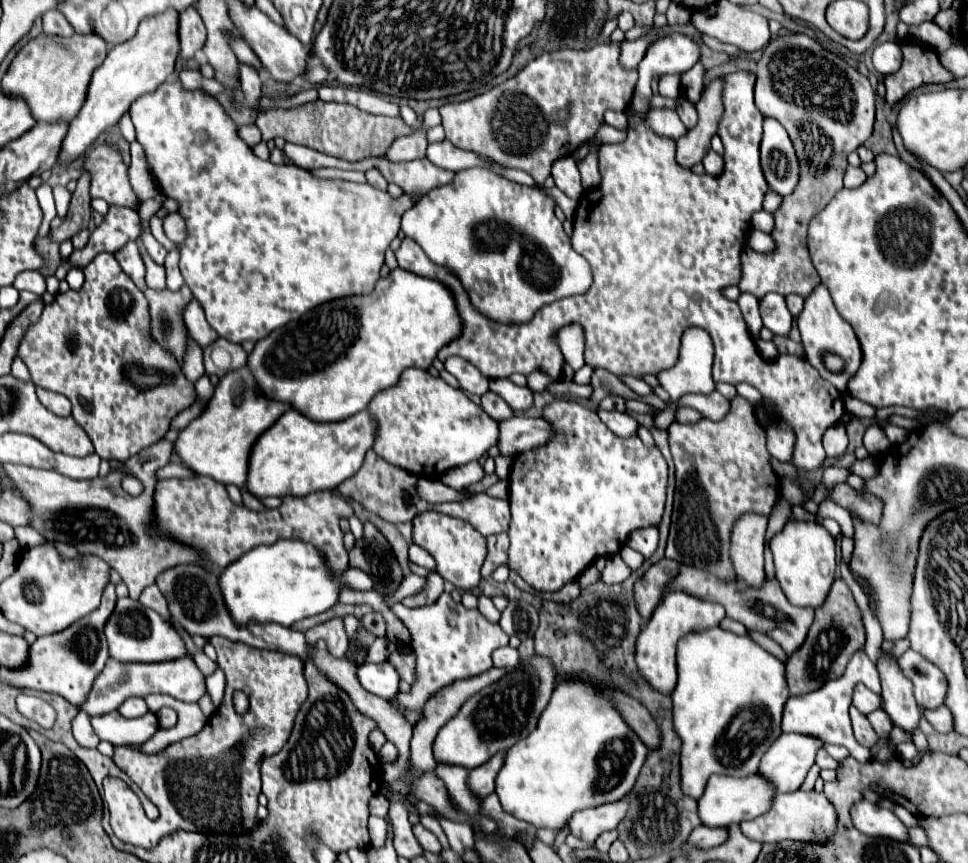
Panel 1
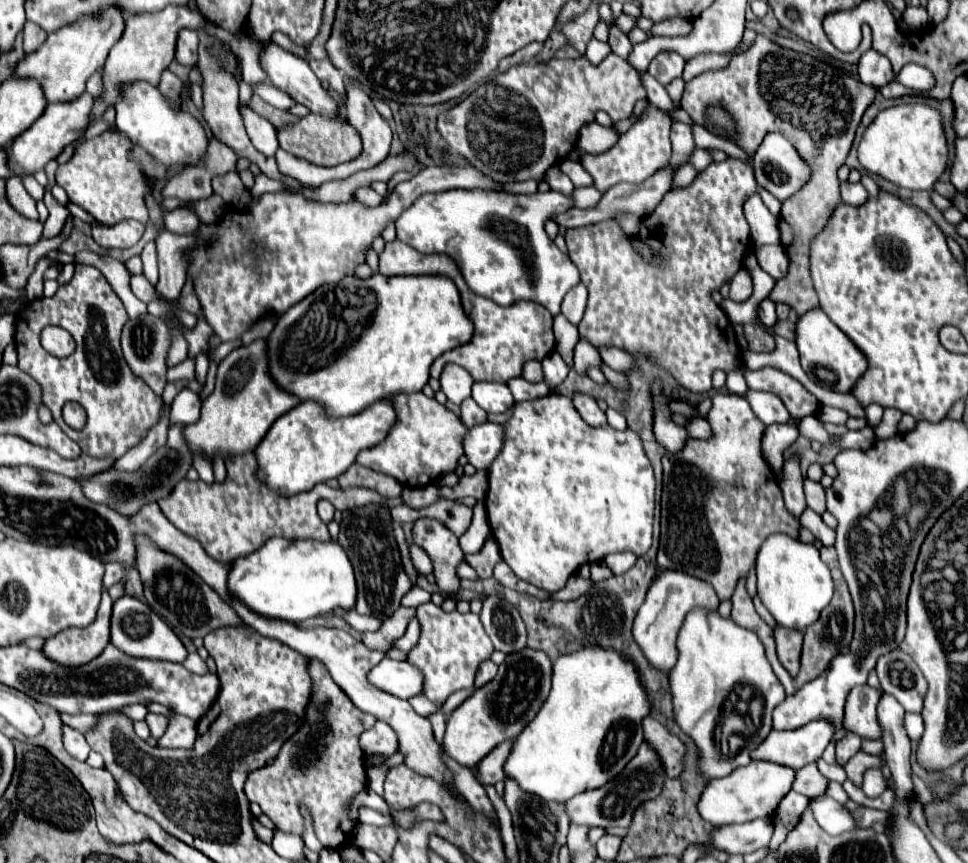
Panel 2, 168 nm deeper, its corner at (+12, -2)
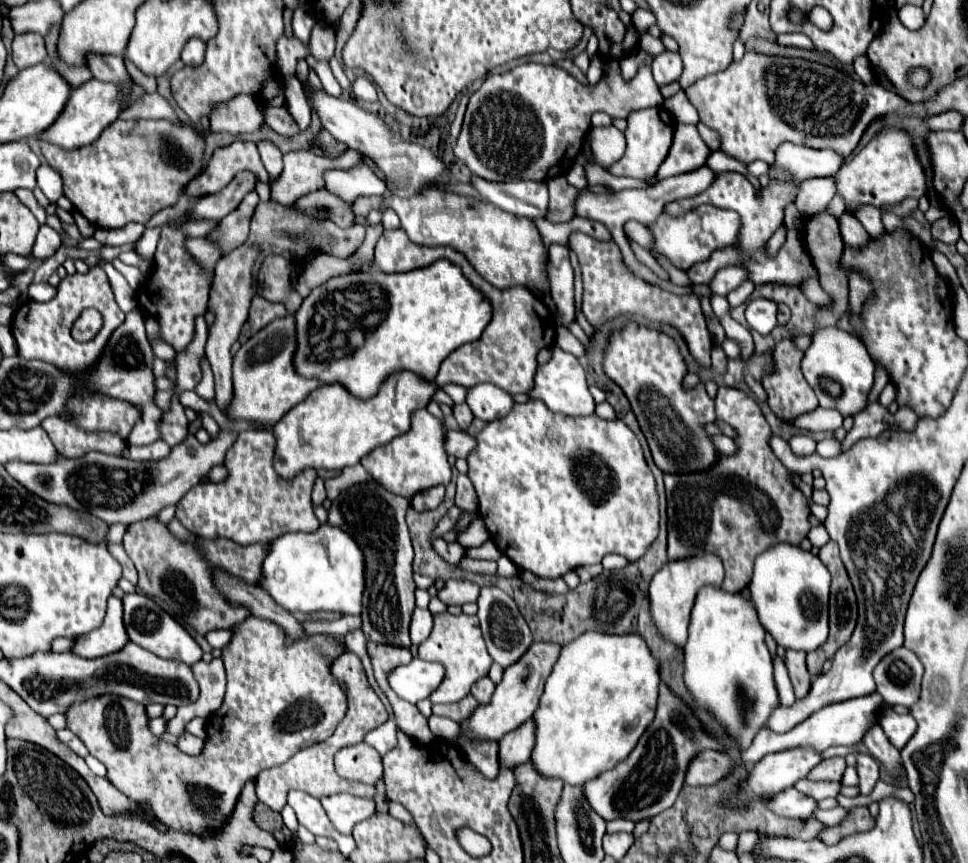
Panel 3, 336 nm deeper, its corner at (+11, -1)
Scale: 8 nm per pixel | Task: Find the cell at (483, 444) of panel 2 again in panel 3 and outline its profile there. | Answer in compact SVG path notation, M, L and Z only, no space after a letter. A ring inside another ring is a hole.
M445 431L445 451L447 455L467 457L475 447L475 439L465 431Z

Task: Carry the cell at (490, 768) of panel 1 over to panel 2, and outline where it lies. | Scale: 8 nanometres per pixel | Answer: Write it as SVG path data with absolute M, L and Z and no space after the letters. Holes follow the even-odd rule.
M512 740L502 742L500 746L496 746L496 750L492 750L492 754L488 754L478 766L476 766L476 780L482 786L494 786L496 782L504 780L504 772L502 772L502 764L506 762L508 754L512 748Z

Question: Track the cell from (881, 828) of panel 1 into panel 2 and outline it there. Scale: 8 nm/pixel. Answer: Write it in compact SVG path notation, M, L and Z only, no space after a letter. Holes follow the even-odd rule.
M820 796L816 802L812 802L812 812L818 824L832 836L858 830L858 824L852 818L852 812L844 808L840 802L832 800L830 796Z

